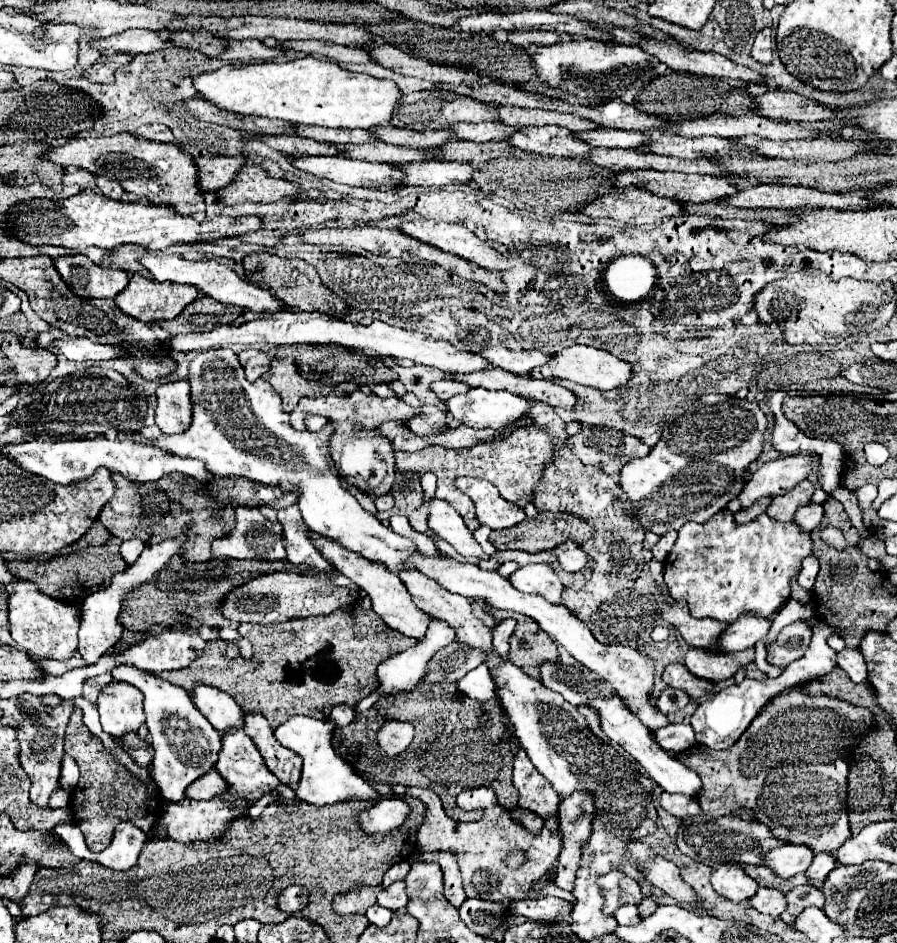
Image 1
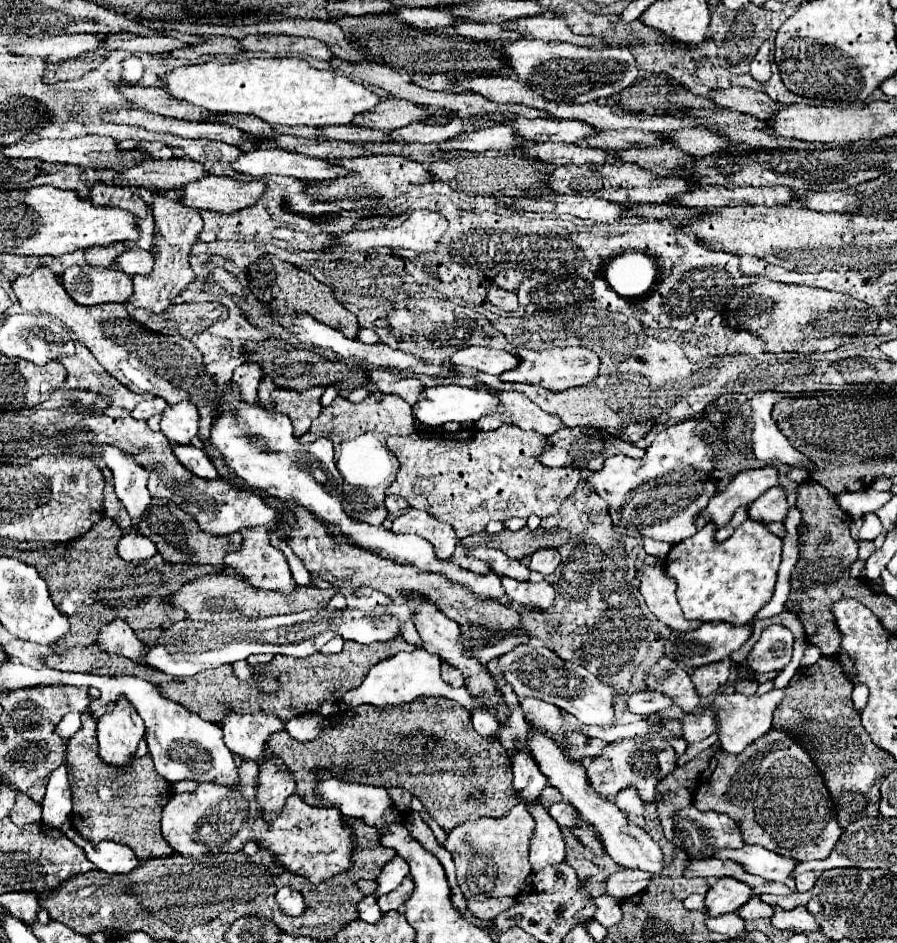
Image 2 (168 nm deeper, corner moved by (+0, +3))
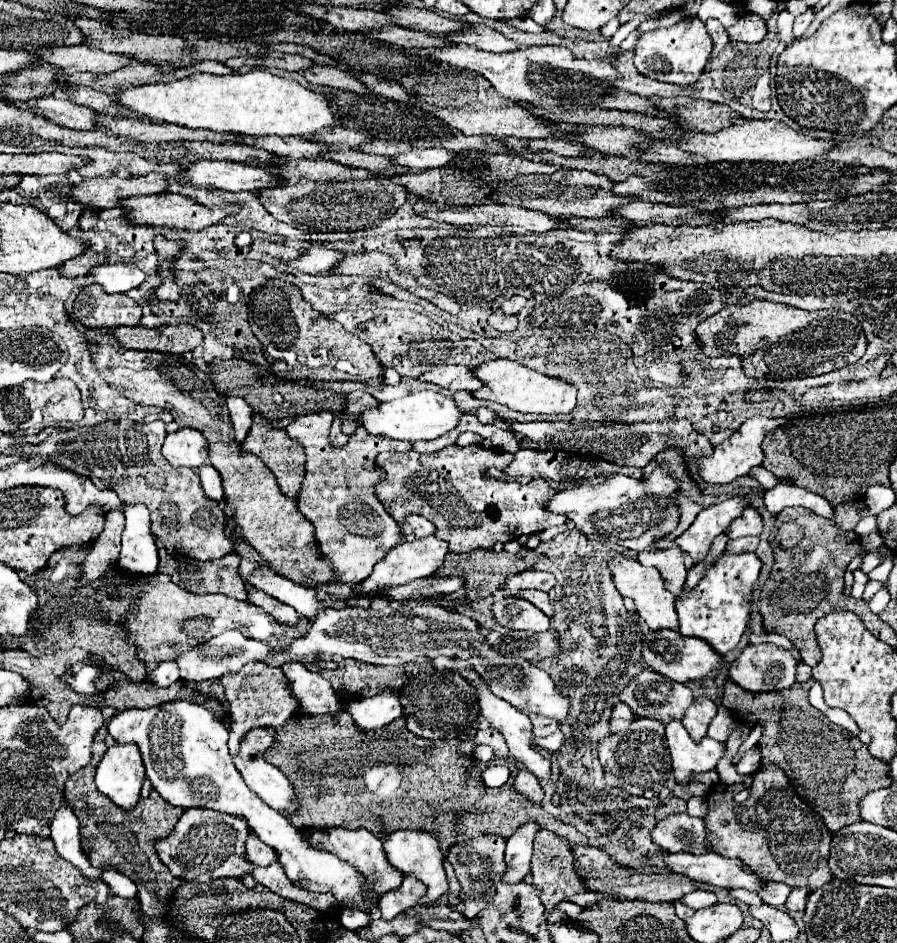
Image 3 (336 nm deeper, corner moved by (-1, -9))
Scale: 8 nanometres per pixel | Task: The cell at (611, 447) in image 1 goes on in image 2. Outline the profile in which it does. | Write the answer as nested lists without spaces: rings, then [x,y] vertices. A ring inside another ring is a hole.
[[[578,425],[578,427],[562,427],[560,431],[556,431],[554,435],[550,435],[550,443],[552,447],[546,449],[540,457],[540,461],[548,467],[576,467],[576,469],[590,469],[590,471],[598,471],[598,467],[602,467],[602,463],[616,455],[616,453],[624,453],[628,457],[640,459],[644,455],[644,449],[622,441],[620,437],[610,435],[604,429],[596,429],[596,427],[588,427],[588,425]]]

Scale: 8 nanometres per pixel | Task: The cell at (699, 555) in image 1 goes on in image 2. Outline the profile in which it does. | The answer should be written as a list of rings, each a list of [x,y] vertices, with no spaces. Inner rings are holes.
[[[746,519],[726,541],[716,541],[714,533],[718,529],[714,523],[706,523],[692,539],[684,539],[682,543],[672,545],[666,557],[666,573],[676,581],[678,589],[678,603],[684,611],[686,619],[700,619],[700,621],[728,621],[732,625],[744,625],[754,619],[754,615],[770,603],[778,565],[782,563],[782,539],[774,535],[764,523],[754,519]]]

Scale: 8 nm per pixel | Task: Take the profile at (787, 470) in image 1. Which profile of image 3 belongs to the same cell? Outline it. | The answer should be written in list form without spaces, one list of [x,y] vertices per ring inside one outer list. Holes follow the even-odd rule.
[[[735,495],[723,503],[717,503],[709,509],[703,509],[695,517],[691,527],[675,539],[675,545],[691,557],[691,565],[697,565],[699,561],[705,559],[705,555],[711,547],[711,541],[717,535],[725,533],[727,527],[731,525],[731,521],[737,519],[747,505],[749,505],[747,497]]]

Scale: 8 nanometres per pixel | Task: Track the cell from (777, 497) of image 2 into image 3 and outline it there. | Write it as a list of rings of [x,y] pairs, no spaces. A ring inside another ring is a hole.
[[[747,507],[743,511],[743,515],[729,525],[727,537],[737,539],[737,537],[745,537],[745,535],[761,535],[761,531],[763,531],[763,519],[761,519],[759,511],[753,507]]]

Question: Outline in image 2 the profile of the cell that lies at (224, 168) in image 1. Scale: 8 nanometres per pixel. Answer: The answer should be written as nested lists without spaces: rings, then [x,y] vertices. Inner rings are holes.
[[[154,159],[142,161],[128,169],[126,173],[116,173],[112,177],[114,185],[134,185],[134,187],[152,187],[158,191],[182,189],[194,179],[206,175],[202,163],[192,159]]]

